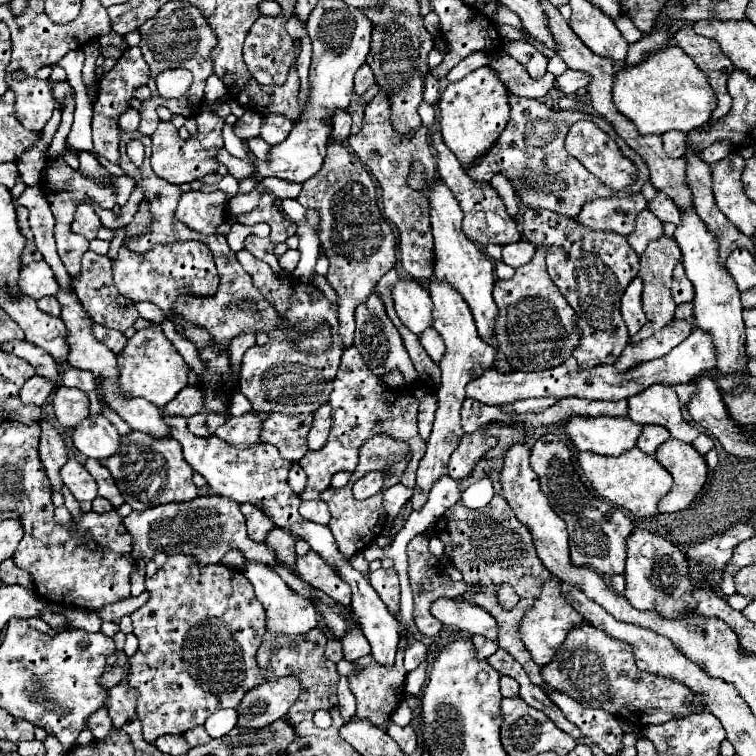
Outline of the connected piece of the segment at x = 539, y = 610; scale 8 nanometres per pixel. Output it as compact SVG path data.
M551 576L545 584L543 584L543 590L541 590L541 596L539 600L527 610L525 618L521 620L521 640L523 644L527 646L527 650L531 652L533 660L539 664L539 666L545 666L553 654L559 650L561 642L565 640L565 636L569 634L569 630L573 626L579 626L585 622L585 616L579 614L567 600L565 600L565 594L561 594L561 582L559 578Z

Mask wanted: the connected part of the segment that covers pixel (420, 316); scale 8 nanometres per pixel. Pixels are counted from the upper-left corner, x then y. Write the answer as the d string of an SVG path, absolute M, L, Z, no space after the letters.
M405 278L405 280L399 280L395 286L393 286L393 302L395 302L395 310L397 310L397 316L401 318L401 322L415 334L415 336L421 336L423 330L431 328L433 326L433 302L431 302L431 296L429 292L413 278Z

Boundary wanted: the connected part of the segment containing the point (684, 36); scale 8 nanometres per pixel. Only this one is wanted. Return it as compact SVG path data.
M687 24L681 26L681 30L677 30L671 44L681 48L685 54L689 54L695 60L695 64L707 74L707 80L717 94L717 108L711 116L711 122L725 116L731 108L731 98L727 94L727 80L729 80L729 74L735 70L729 58L721 52L717 42L713 42L711 38L699 36Z

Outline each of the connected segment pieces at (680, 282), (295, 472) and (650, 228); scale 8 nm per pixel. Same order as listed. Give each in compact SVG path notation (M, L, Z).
M681 262L675 266L675 272L673 272L673 286L671 286L671 290L673 290L673 298L675 298L675 302L677 304L681 304L681 302L689 302L689 300L693 300L693 284L689 282L689 278L685 276L685 270L683 270L683 266L681 266Z
M293 464L291 470L289 470L289 486L291 486L297 494L301 494L301 490L305 488L305 484L307 484L307 476L305 476L303 468L301 468L299 464Z
M643 210L639 216L637 216L637 226L635 226L635 232L627 238L629 246L637 252L637 254L643 254L645 248L649 246L649 242L657 240L663 236L663 224L659 222L657 216L651 214L651 210Z

